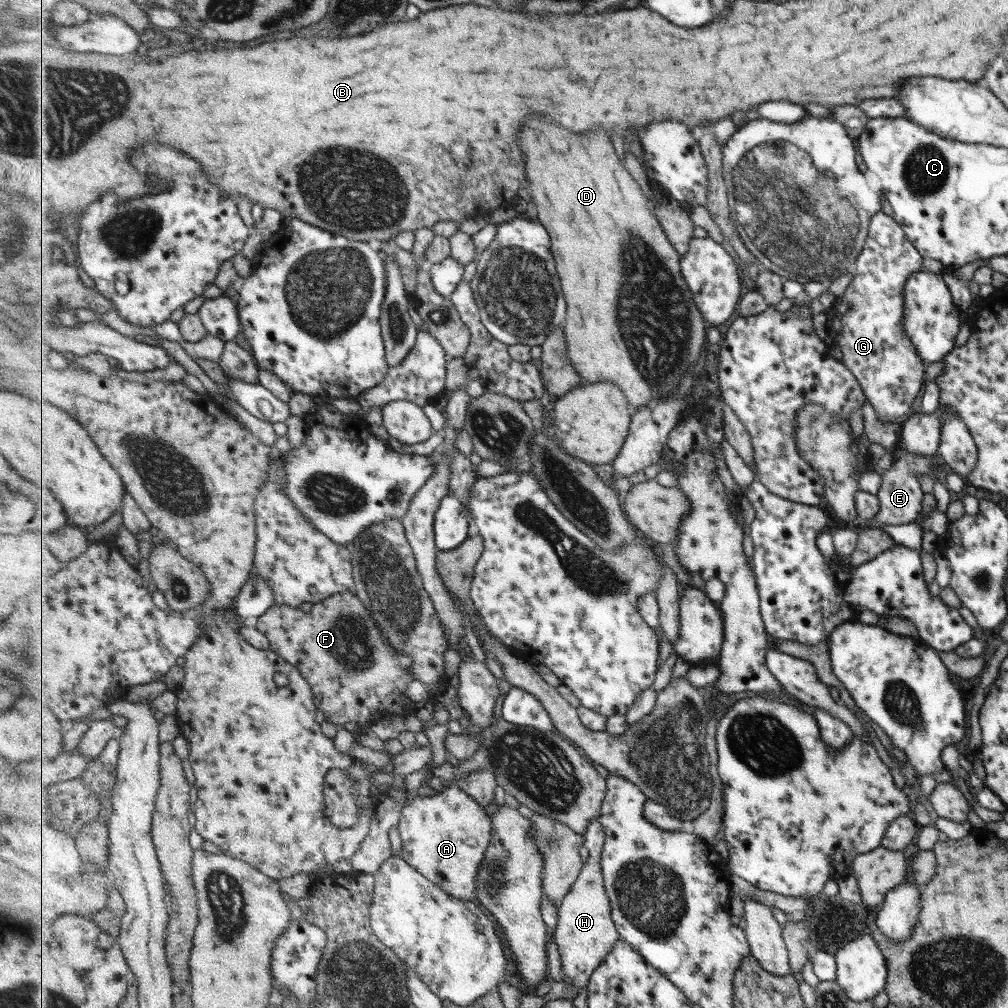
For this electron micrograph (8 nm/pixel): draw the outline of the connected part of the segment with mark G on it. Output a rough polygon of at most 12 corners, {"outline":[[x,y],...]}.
{"outline":[[869,217],[830,338],[874,412],[910,410],[925,364],[903,331],[922,257]]}

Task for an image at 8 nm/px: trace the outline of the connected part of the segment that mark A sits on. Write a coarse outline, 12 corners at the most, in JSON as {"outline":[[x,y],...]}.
{"outline":[[455,786],[404,801],[400,856],[475,900],[493,816]]}

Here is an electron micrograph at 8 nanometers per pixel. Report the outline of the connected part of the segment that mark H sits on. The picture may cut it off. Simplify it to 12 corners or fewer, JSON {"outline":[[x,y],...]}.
{"outline":[[600,816],[552,931],[563,982],[588,988],[622,939],[603,878]]}

